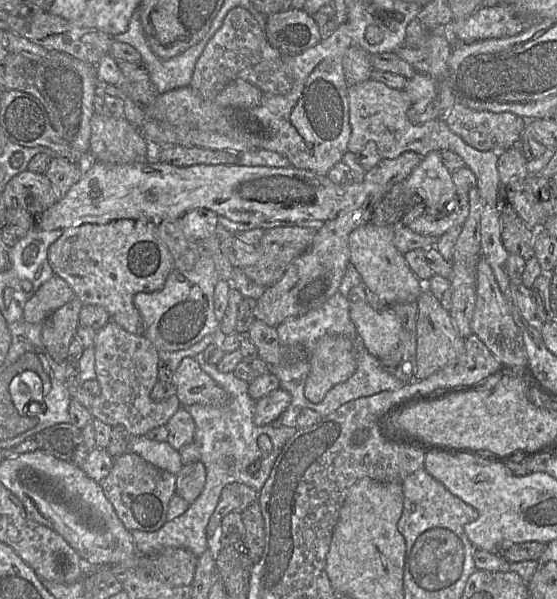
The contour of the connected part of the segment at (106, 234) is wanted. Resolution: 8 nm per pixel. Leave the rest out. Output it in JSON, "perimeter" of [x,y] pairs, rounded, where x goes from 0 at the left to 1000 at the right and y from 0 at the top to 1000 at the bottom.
{"perimeter":[[[215,366],[197,372],[149,374],[117,382],[88,411],[86,437],[97,459],[111,464],[149,509],[176,509],[192,518],[199,536],[241,559],[257,559],[257,533],[239,506],[246,489],[293,482],[312,449],[312,434],[282,394],[276,377],[259,369]]]}

